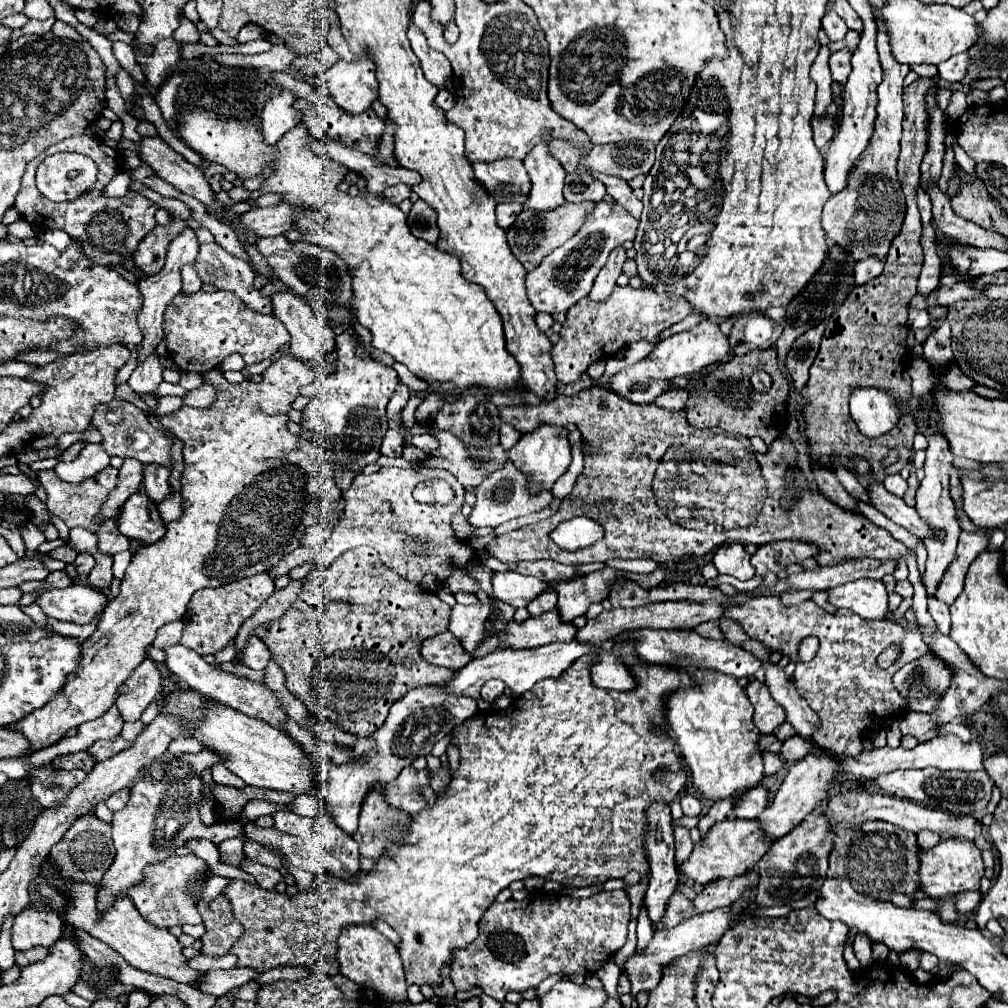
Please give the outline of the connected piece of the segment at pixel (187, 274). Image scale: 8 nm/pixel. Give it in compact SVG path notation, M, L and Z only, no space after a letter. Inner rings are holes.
M193 263L185 265L185 267L181 269L181 275L183 275L183 289L185 289L185 291L199 291L199 289L201 289L201 279L199 279Z

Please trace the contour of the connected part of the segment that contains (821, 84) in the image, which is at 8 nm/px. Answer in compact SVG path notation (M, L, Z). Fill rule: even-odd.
M821 45L819 55L811 67L811 79L817 83L817 99L815 99L815 115L821 117L821 113L825 113L825 107L833 101L831 99L831 73L829 73L829 59L831 51L829 45Z

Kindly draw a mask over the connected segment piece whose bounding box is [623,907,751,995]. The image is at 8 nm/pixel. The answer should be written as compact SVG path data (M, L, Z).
M723 907L723 909L709 911L709 913L701 913L701 915L693 917L693 919L687 919L685 923L679 923L677 927L655 931L649 945L643 951L635 949L635 953L631 957L627 957L627 961L623 965L623 973L627 973L627 977L631 981L631 993L637 995L639 991L653 991L653 987L657 987L657 983L661 981L661 973L663 973L661 967L665 967L667 963L671 963L677 957L687 955L689 951L703 949L703 947L709 947L709 945L717 943L717 939L721 939L721 935L725 935L727 929L731 929L733 925L737 925L745 917L751 917L749 909L743 915L733 917L729 913L729 909Z

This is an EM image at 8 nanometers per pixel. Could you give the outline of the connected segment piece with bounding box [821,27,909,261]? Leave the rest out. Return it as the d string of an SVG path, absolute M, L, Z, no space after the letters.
M881 27L877 33L877 51L883 67L883 81L877 87L879 103L877 103L877 119L875 133L869 147L863 151L855 169L849 175L849 185L833 195L823 209L823 229L827 237L839 245L845 253L849 253L855 261L865 257L885 259L891 241L899 235L903 219L905 219L905 201L901 183L897 179L897 157L899 157L899 141L901 141L901 121L903 121L903 79L909 73L909 65L901 65L891 55L891 45L885 29Z

